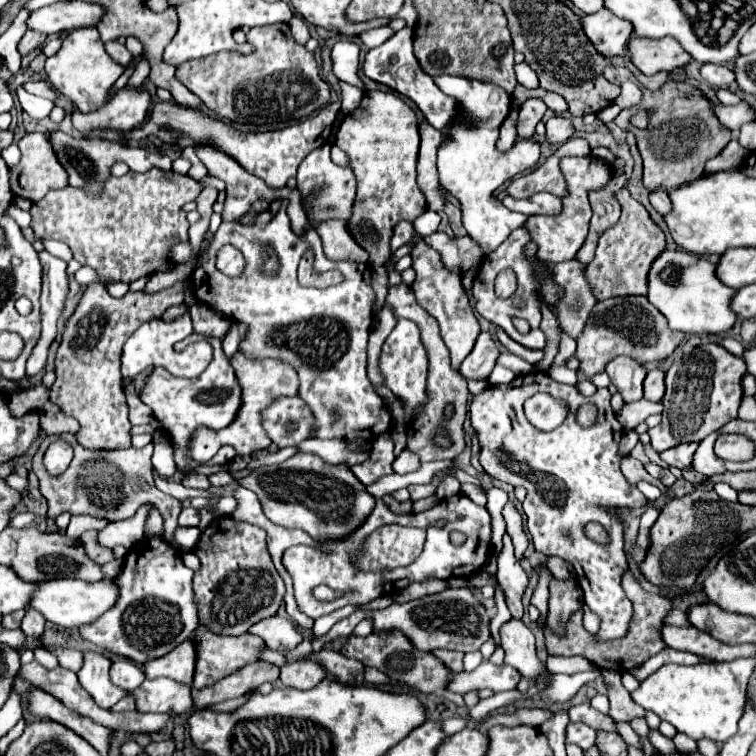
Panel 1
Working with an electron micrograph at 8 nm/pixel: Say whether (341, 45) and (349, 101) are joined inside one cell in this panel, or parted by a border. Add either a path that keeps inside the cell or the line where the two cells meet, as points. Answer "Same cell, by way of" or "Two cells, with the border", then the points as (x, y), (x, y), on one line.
Two cells, with the border (340, 80), (349, 82), (350, 84), (359, 86), (361, 89), (364, 89)

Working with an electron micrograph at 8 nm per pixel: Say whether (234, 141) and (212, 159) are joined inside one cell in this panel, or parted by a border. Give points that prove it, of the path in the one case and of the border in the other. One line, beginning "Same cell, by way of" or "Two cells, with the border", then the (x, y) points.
Two cells, with the border (193, 147), (201, 145), (213, 146), (215, 149), (220, 150), (220, 152), (227, 154), (227, 157), (232, 157), (253, 177), (261, 178), (268, 185)

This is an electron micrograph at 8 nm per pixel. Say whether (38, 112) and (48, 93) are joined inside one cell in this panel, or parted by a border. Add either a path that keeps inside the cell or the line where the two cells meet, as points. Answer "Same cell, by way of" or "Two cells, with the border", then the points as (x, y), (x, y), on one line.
Two cells, with the border (21, 87), (24, 90), (26, 90), (29, 94), (34, 94), (39, 98), (46, 98), (47, 100), (54, 101)

